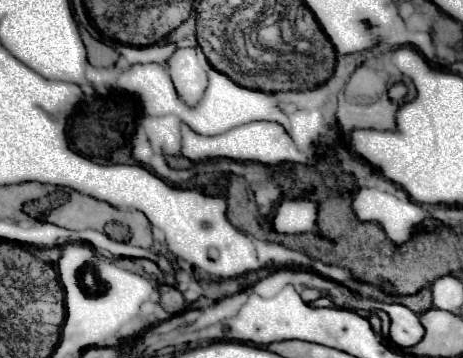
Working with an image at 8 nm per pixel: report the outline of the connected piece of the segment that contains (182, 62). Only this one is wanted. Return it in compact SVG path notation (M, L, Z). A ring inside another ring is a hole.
M199 47L177 49L167 63L175 91L179 99L189 107L195 107L207 89L207 73L199 63L197 53Z

